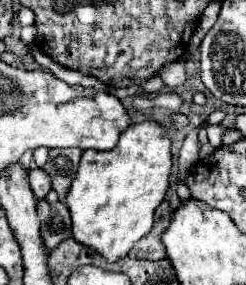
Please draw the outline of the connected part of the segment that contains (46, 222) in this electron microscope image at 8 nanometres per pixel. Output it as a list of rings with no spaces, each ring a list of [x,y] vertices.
[[[40,199],[36,209],[40,219],[40,235],[44,239],[44,245],[52,251],[58,243],[70,237],[70,213],[62,201],[48,203],[46,199]]]

